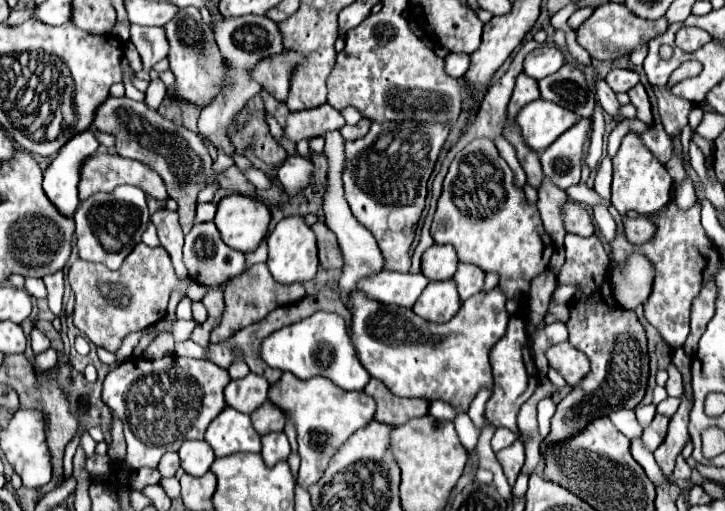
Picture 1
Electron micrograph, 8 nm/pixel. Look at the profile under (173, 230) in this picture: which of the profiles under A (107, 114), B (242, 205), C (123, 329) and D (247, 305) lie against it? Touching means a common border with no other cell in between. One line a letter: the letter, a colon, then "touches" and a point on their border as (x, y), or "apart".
A: touches (179, 223)
B: apart
C: touches (171, 262)
D: apart

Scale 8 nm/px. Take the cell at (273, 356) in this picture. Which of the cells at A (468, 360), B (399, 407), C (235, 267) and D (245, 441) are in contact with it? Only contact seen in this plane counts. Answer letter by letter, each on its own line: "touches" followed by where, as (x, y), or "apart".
A: touches (357, 355)
B: touches (366, 383)
C: apart
D: apart

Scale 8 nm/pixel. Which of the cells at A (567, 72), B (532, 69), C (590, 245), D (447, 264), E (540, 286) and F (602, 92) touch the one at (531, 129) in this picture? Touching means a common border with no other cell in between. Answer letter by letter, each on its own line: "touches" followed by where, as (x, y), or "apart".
A: touches (561, 106)
B: apart
C: apart
D: apart
E: apart
F: apart

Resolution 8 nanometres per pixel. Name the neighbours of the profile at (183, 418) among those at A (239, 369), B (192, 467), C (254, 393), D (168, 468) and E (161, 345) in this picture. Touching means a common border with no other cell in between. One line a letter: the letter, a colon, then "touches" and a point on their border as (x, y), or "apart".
A: touches (228, 374)
B: touches (189, 439)
C: touches (223, 393)
D: touches (164, 455)
E: touches (157, 358)

